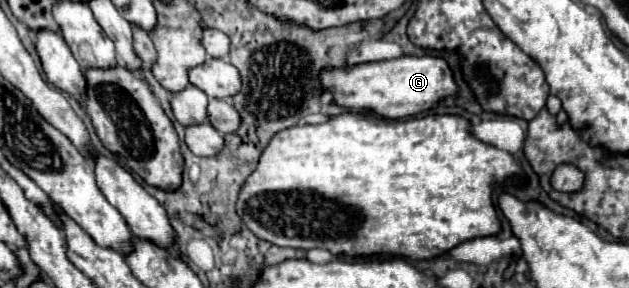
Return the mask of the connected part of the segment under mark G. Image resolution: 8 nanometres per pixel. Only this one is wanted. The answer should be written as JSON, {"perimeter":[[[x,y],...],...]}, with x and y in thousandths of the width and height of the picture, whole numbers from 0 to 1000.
{"perimeter":[[[644,191],[622,212],[571,219],[558,240],[517,240],[517,253],[510,253],[510,295],[517,295],[517,316],[533,309],[529,358],[564,385],[590,378],[615,413],[638,413],[672,392],[685,378],[695,351],[727,323],[727,288],[711,212],[704,198],[685,191]]]}

